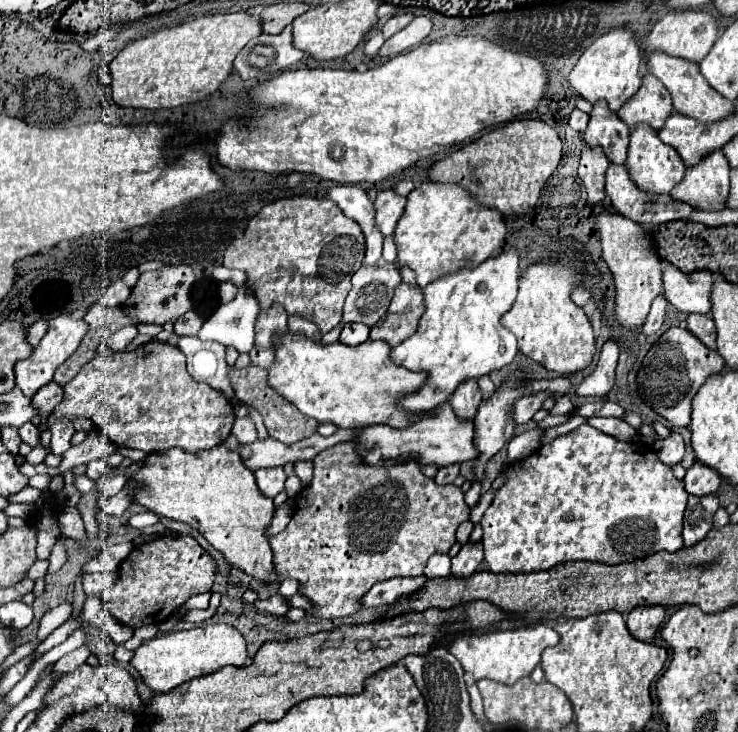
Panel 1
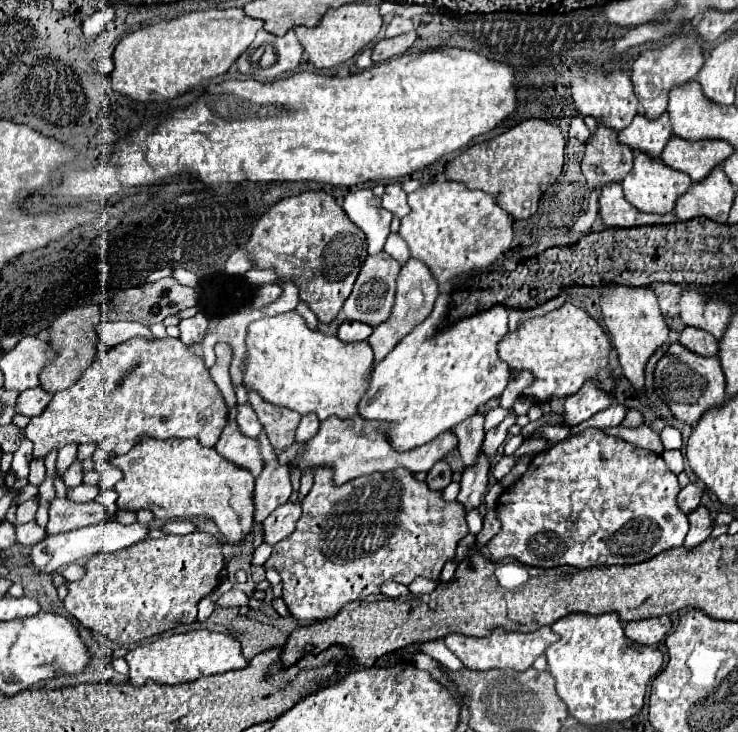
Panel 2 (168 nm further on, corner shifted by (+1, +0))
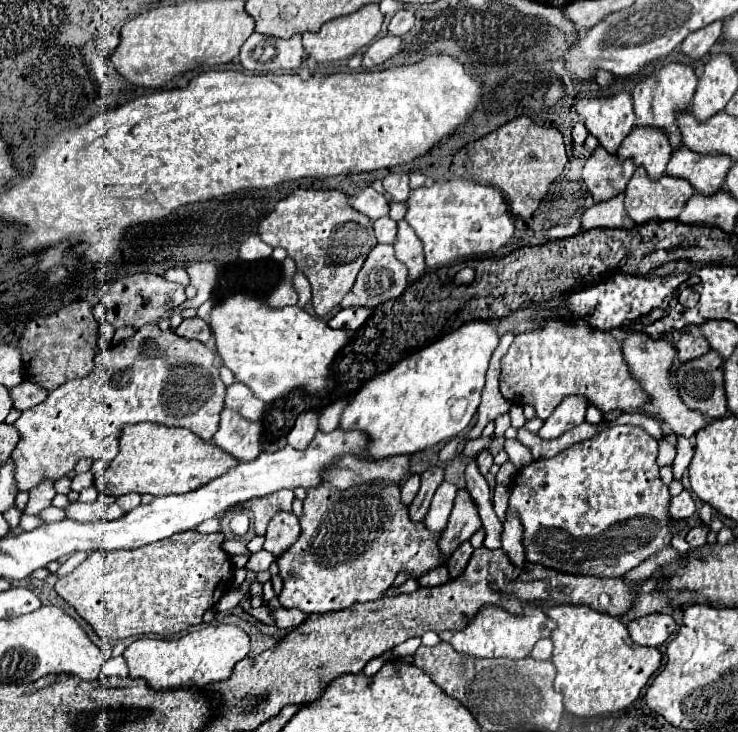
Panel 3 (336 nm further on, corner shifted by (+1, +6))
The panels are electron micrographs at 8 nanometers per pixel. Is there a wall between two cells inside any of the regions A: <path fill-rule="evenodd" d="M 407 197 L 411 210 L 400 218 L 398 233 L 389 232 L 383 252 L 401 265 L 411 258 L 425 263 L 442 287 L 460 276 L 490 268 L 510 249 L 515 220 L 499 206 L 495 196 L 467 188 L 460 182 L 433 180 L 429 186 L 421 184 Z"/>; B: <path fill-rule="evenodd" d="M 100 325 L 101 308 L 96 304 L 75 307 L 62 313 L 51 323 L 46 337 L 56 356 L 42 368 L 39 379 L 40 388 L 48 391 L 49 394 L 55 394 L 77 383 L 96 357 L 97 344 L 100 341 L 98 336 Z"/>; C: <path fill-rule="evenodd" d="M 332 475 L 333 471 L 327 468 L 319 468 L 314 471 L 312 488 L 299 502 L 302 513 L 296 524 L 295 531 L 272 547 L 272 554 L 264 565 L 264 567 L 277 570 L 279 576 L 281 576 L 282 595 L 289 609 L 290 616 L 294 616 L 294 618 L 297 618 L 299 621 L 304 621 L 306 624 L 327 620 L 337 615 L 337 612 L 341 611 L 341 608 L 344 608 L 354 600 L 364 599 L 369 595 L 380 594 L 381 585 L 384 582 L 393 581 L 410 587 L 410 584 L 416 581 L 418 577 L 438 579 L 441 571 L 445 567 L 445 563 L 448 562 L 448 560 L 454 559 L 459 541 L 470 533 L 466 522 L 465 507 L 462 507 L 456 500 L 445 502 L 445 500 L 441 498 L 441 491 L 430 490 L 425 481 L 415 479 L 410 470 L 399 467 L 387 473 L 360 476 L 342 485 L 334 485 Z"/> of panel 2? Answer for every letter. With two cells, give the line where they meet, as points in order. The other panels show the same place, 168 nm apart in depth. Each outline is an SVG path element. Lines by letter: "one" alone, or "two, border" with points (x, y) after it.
A: two, border (397, 233), (408, 246), (412, 257)
B: one
C: one

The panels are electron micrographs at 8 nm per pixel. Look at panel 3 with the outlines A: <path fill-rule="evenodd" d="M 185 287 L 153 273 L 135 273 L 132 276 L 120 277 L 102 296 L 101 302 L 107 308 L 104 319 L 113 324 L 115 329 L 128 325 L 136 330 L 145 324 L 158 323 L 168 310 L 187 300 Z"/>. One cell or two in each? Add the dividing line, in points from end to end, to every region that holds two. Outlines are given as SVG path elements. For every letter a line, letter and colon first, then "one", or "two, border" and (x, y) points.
A: one

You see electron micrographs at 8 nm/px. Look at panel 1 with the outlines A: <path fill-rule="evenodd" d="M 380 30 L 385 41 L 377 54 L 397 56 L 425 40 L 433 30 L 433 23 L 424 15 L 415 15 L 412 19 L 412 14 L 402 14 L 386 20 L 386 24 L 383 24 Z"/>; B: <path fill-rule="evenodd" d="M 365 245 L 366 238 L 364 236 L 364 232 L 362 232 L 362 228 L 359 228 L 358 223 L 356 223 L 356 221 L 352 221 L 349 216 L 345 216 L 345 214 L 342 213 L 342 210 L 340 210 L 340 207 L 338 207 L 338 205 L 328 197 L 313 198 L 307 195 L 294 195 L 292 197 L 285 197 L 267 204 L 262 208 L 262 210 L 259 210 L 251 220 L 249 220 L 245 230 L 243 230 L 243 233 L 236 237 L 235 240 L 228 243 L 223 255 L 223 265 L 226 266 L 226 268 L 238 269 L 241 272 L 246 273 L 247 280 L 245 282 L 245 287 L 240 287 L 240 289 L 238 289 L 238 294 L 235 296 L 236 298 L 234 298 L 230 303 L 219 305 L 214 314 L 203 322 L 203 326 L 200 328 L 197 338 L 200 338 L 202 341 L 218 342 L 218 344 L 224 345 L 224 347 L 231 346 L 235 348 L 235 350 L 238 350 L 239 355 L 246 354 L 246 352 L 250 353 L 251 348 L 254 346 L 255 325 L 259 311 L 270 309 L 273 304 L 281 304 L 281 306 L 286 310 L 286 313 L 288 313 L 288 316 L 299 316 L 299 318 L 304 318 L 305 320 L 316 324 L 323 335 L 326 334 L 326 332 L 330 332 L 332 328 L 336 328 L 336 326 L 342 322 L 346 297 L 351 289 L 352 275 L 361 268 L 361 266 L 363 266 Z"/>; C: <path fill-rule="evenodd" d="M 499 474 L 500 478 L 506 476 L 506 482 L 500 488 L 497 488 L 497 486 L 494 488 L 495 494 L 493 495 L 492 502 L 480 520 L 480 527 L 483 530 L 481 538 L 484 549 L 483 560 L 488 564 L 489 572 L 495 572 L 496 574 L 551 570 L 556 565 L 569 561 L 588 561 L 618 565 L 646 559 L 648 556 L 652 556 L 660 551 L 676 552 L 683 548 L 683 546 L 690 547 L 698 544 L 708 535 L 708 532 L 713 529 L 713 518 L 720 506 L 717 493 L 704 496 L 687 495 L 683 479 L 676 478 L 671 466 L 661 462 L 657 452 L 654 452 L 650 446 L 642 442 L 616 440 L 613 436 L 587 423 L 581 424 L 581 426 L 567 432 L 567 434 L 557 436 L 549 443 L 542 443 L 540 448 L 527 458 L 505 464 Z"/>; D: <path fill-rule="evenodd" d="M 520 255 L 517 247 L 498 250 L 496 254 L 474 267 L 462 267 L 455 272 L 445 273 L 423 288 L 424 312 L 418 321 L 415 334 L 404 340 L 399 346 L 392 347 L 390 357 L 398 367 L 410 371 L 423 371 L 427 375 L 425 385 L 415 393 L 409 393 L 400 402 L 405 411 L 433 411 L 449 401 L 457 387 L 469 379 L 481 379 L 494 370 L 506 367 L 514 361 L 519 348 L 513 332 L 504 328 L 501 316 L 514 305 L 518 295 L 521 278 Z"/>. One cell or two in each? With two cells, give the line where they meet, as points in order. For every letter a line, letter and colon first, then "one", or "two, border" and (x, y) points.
A: two, border (413, 19), (399, 30), (385, 39)
B: two, border (244, 287), (251, 291), (259, 310)
C: two, border (688, 495), (682, 518), (682, 541), (684, 545)
D: one

